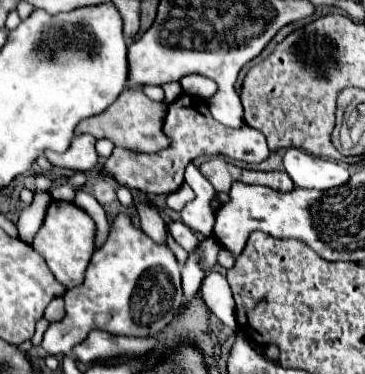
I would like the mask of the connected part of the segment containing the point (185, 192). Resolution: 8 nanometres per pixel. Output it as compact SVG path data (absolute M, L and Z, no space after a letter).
M183 183L175 193L171 193L171 195L167 195L167 207L171 207L173 211L181 211L189 201L193 201L195 199L195 193L193 193L193 189L187 185L187 183Z

